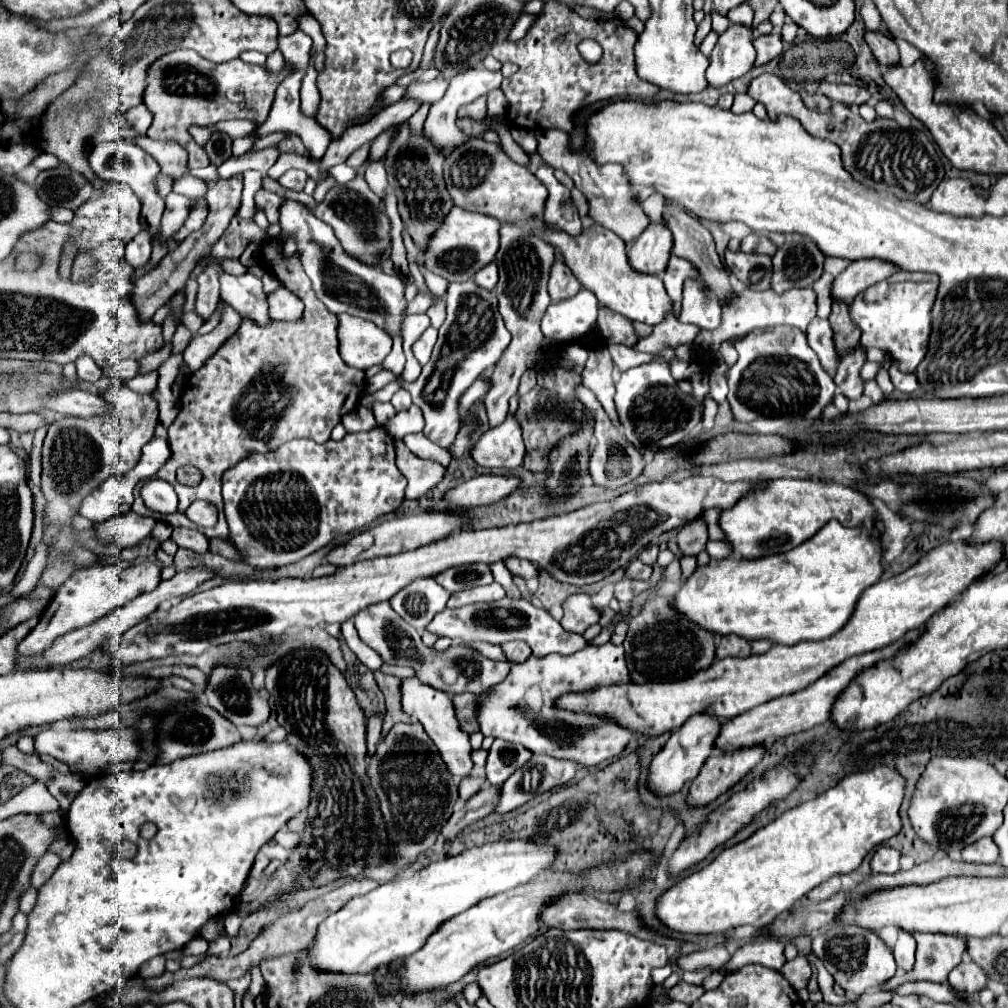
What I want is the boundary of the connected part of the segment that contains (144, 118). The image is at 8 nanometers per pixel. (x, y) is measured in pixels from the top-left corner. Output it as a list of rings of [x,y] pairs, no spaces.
[[[140,103],[134,109],[130,109],[128,113],[124,113],[124,119],[128,119],[128,123],[132,123],[136,133],[146,133],[146,129],[152,123],[152,113],[148,111],[148,107],[144,107],[144,103]]]

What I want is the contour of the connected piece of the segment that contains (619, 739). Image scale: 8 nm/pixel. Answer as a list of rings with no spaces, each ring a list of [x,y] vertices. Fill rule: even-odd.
[[[606,643],[602,647],[590,645],[572,655],[566,655],[566,657],[564,655],[546,655],[546,657],[530,655],[524,663],[512,663],[512,669],[510,669],[506,681],[502,681],[496,687],[490,687],[484,693],[484,699],[480,699],[480,707],[478,707],[480,731],[490,737],[500,737],[510,743],[520,743],[520,745],[528,747],[528,751],[532,751],[532,753],[542,753],[542,755],[550,755],[550,757],[558,757],[558,759],[574,759],[576,763],[586,765],[586,767],[598,765],[606,759],[620,757],[626,743],[634,735],[614,723],[604,723],[600,717],[594,717],[594,715],[584,715],[584,713],[576,715],[570,711],[556,711],[552,707],[552,703],[554,703],[554,699],[558,699],[560,695],[570,693],[570,691],[590,691],[600,685],[620,685],[620,683],[628,683],[628,681],[630,681],[630,677],[628,677],[628,669],[626,669],[626,661],[624,661],[624,647],[616,647],[612,643]]]

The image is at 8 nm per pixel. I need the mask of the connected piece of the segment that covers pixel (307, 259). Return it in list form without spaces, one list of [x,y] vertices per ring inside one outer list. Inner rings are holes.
[[[284,195],[280,205],[280,237],[276,243],[284,245],[286,239],[294,239],[298,247],[300,261],[304,265],[306,275],[312,281],[312,289],[316,297],[328,307],[332,313],[348,313],[362,317],[366,321],[374,321],[384,331],[400,331],[400,321],[404,319],[402,311],[406,309],[404,301],[404,283],[396,275],[386,275],[380,269],[360,263],[358,259],[350,257],[338,237],[334,235],[332,227],[322,223],[306,205],[288,199]]]

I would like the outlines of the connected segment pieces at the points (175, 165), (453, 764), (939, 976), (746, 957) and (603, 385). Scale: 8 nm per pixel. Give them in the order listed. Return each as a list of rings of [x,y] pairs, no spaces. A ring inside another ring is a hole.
[[[134,135],[132,139],[124,141],[136,143],[140,149],[148,151],[148,155],[152,155],[162,167],[162,173],[172,177],[172,181],[188,175],[188,153],[184,147],[180,147],[180,143],[172,139],[152,139],[148,135]]]
[[[416,677],[402,679],[400,693],[402,693],[402,709],[404,709],[404,713],[416,717],[422,723],[424,731],[428,733],[428,737],[438,747],[448,771],[454,777],[468,777],[470,769],[472,769],[472,759],[470,759],[470,751],[472,749],[470,749],[470,743],[468,743],[468,733],[460,729],[460,723],[456,719],[450,695],[446,695],[444,691],[438,691],[438,689],[426,685],[426,683],[422,683]]]
[[[914,933],[918,943],[916,949],[916,965],[910,973],[903,977],[895,975],[886,981],[881,991],[891,990],[905,982],[916,979],[930,979],[938,983],[946,983],[948,973],[962,961],[966,953],[966,941],[954,935],[934,935],[934,933]]]
[[[758,938],[752,943],[746,943],[736,949],[730,963],[724,967],[726,971],[736,971],[746,965],[766,965],[780,971],[780,967],[786,963],[784,956],[784,943],[776,939],[764,940]]]
[[[606,347],[592,351],[592,355],[586,361],[586,369],[582,371],[582,383],[598,397],[598,401],[606,409],[608,417],[612,419],[612,423],[616,423],[616,427],[620,427],[620,419],[618,419],[616,407],[614,407],[616,389],[614,389],[612,369],[614,369],[614,363],[612,363],[612,357]]]

